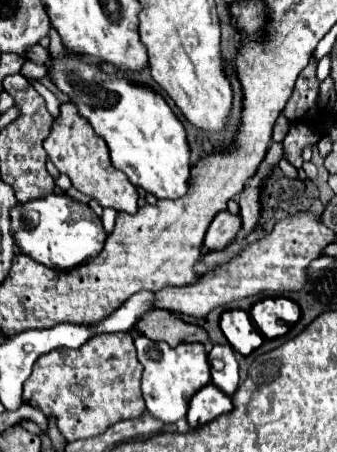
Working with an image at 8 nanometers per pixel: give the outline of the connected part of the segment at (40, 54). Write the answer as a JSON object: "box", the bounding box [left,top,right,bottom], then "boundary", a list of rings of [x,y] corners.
{"box":[29,45,49,65],"boundary":[[[35,45],[29,55],[31,55],[31,61],[37,63],[37,65],[47,65],[49,63],[49,51],[43,49],[41,45]]]}

